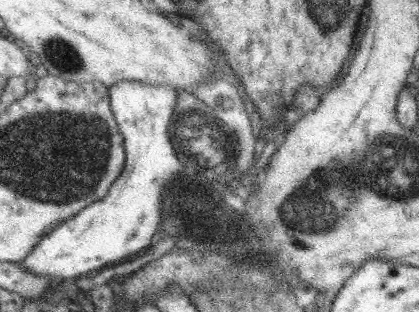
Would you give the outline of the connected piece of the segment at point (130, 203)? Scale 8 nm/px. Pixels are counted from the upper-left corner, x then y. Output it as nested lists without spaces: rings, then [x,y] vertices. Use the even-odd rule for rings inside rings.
[[[120,81],[108,87],[111,111],[117,129],[123,136],[124,165],[116,180],[109,186],[107,193],[100,199],[86,205],[75,215],[62,221],[47,233],[31,252],[18,265],[25,272],[41,277],[49,277],[52,284],[60,281],[74,281],[75,278],[91,275],[104,267],[117,263],[127,256],[135,256],[150,247],[157,236],[161,223],[161,191],[165,181],[177,171],[186,168],[183,159],[177,155],[169,141],[168,125],[177,101],[176,91],[169,85],[152,86],[135,81]]]

